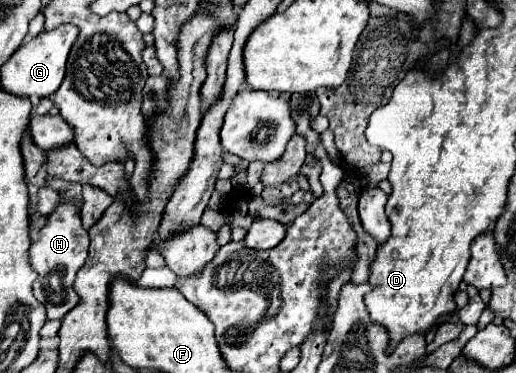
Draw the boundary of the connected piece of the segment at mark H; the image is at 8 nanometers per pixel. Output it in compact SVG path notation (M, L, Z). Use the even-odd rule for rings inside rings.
M67 201L59 205L57 211L47 217L47 225L39 231L39 239L31 243L31 249L29 249L31 265L39 273L37 281L33 283L33 293L37 301L45 305L49 321L63 319L79 303L79 295L73 289L73 281L75 281L77 271L87 261L89 235L81 225L75 205L79 205L79 201Z

